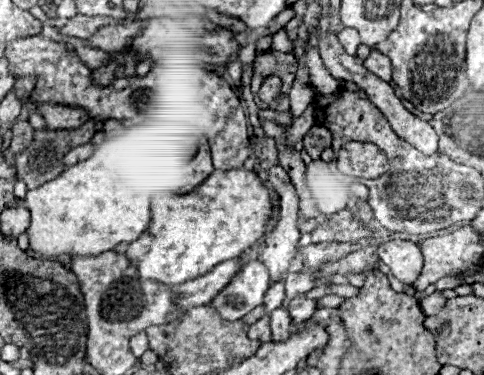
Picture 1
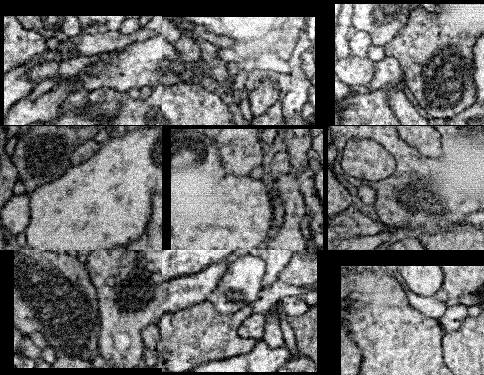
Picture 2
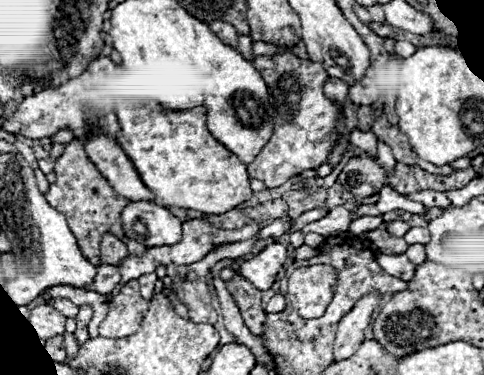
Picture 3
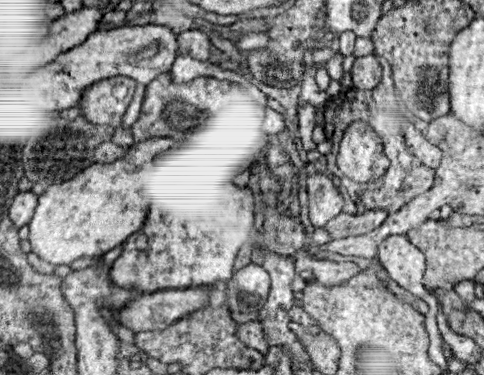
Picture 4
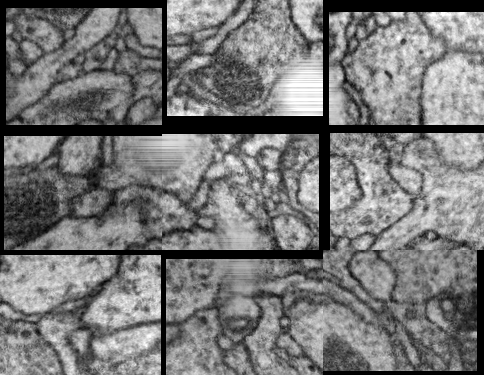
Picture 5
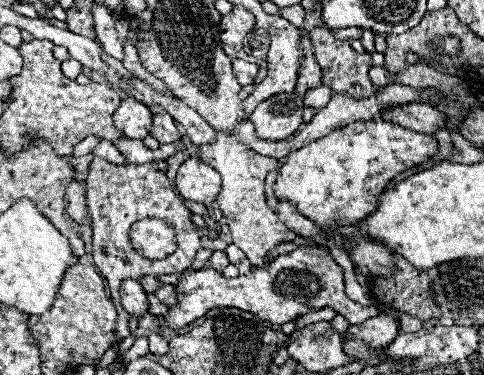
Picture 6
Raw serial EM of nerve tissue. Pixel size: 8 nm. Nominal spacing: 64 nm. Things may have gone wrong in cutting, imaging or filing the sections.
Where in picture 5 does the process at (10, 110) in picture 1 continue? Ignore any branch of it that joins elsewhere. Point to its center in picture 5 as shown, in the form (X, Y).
(107, 96)

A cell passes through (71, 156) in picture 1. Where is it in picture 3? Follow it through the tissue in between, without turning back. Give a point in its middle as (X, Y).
(224, 33)

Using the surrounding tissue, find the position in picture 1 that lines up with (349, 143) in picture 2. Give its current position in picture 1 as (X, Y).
(345, 143)

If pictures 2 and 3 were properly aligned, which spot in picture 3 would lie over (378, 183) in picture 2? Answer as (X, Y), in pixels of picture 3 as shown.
(292, 310)

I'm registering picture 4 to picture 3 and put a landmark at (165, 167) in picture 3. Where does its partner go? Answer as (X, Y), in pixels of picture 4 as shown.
(196, 252)

